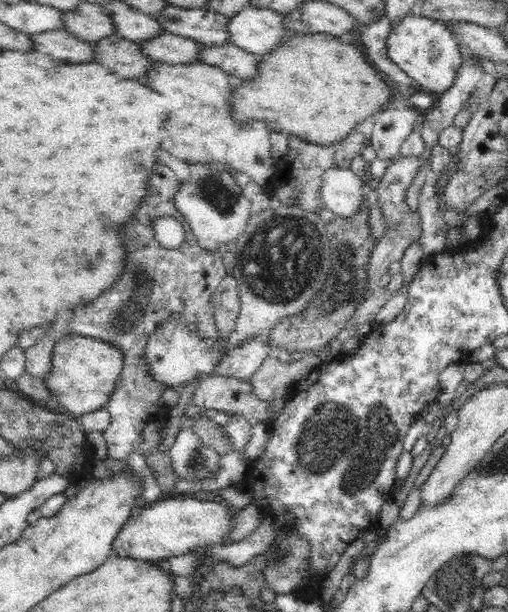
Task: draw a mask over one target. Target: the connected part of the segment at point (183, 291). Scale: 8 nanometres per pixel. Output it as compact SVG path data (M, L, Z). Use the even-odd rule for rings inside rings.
M164 163L154 167L148 195L138 207L132 227L134 237L138 237L138 241L134 241L138 247L128 251L132 265L126 265L126 273L120 275L122 281L98 297L98 301L74 309L76 317L68 325L71 333L106 341L118 346L122 353L122 372L106 406L111 423L102 431L110 459L126 462L126 458L134 457L134 453L147 458L162 445L162 428L167 423L167 410L160 407L160 399L169 387L155 381L144 356L146 343L156 329L177 315L190 331L195 331L200 337L219 337L211 297L227 274L227 266L223 262L223 251L212 253L198 245L192 228L174 204L174 195L180 187L181 183L170 167ZM159 217L174 217L183 223L185 239L180 247L168 249L160 245L154 231L154 220Z

